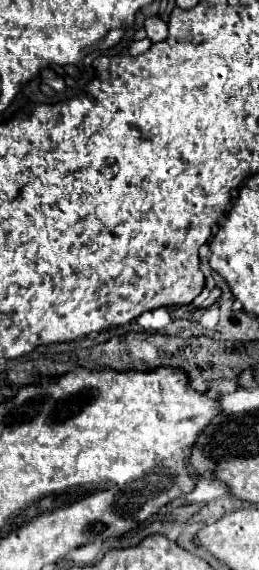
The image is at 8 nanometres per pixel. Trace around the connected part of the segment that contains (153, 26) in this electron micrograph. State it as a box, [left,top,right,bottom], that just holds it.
[145,16,169,42]

